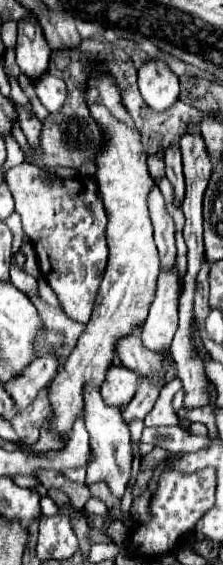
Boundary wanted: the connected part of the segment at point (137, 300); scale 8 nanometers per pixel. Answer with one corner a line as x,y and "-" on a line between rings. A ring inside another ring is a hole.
96,70
88,78
86,104
100,130
104,130
104,150
100,150
100,158
96,158
96,180
104,198
104,210
108,214
106,240
110,248
110,258
104,280
100,284
92,318
50,388
54,430
58,434
68,434
74,420
78,416
84,416
84,384
102,384
106,370
114,360
116,342
122,336
132,334
134,328
138,328
148,316
148,308
156,290
156,278
160,272
158,250
152,238
152,222
148,218
146,206
146,196
154,186
154,180
150,178
146,166
146,154
142,150
140,134
132,122
132,116
128,114
128,110
124,110
116,80
110,74

